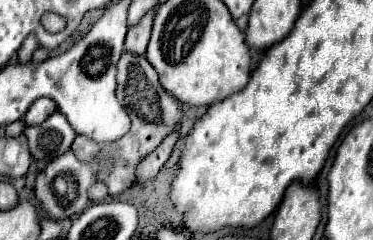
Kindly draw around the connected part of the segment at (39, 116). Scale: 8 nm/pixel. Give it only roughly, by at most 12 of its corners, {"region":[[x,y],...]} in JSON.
{"region":[[37,99],[27,115],[25,125],[43,123],[57,111],[51,99]]}

